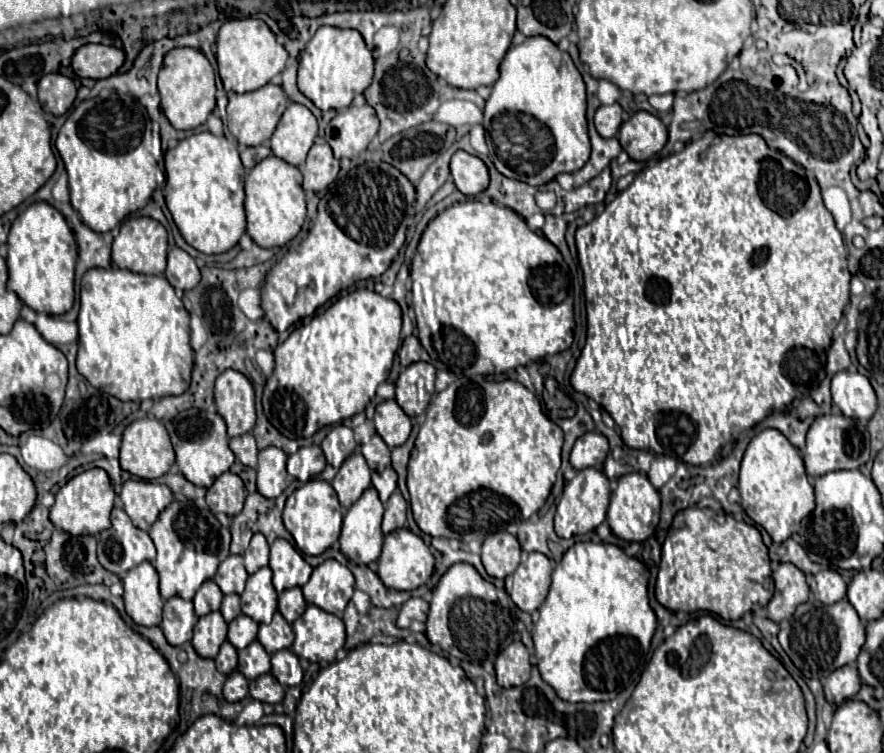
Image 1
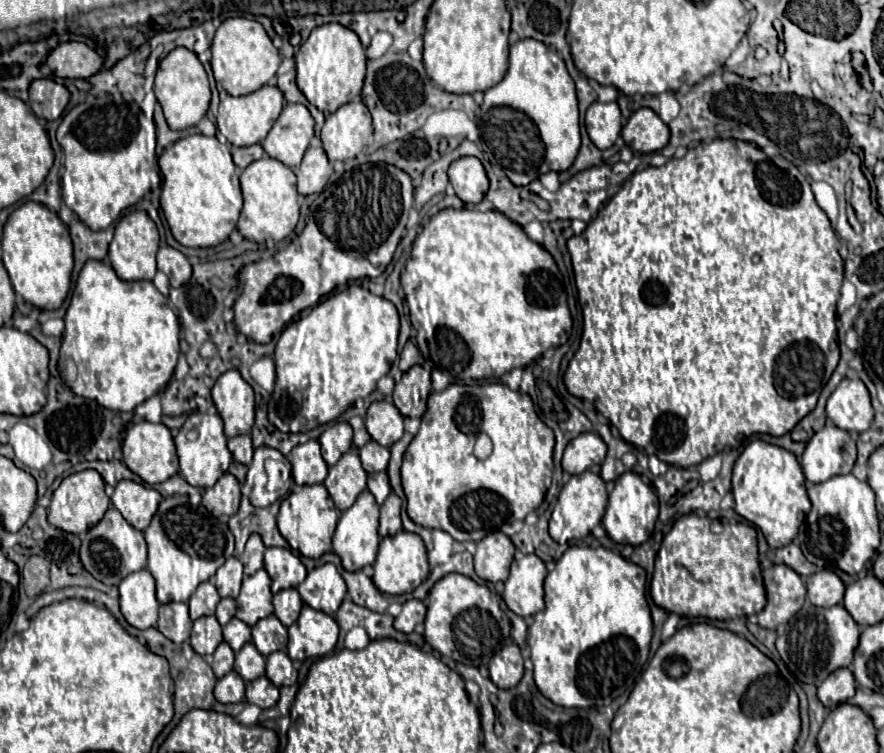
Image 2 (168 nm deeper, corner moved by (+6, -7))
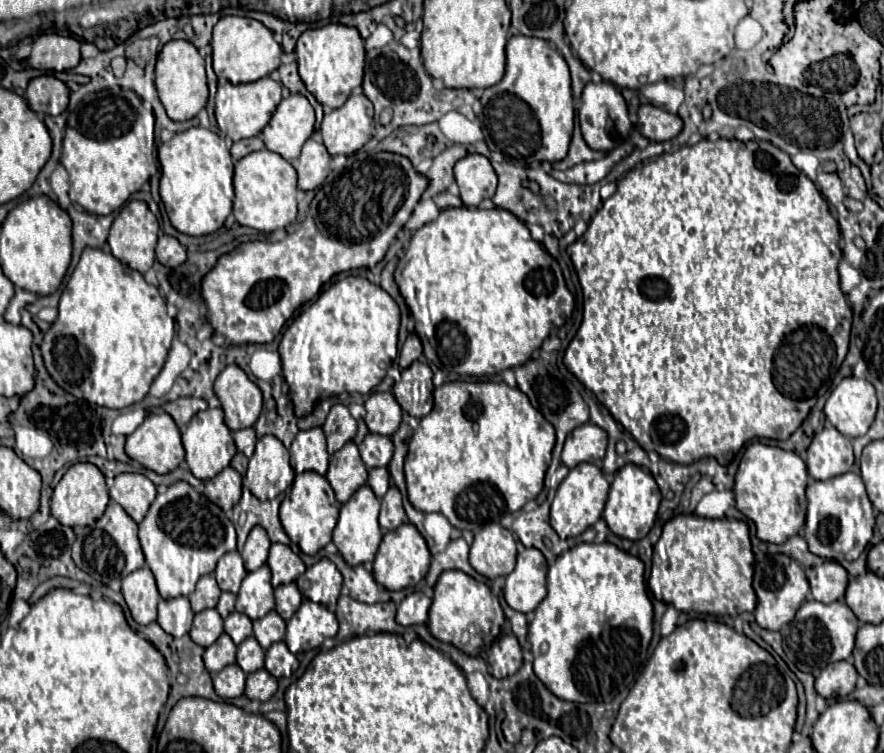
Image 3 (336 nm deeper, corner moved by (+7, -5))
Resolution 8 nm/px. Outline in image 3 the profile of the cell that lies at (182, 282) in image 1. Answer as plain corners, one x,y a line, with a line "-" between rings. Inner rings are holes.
161,235
157,241
157,261
165,267
177,267
179,263
185,263
185,247
169,235

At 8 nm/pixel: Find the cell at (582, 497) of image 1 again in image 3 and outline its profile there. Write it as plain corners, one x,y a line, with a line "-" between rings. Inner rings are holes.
581,463
569,471
569,475
561,481
557,495
551,505
551,527
557,531
561,539
567,537
577,537
581,535
587,527
591,527
603,513
605,501
609,493
609,483
599,467
593,463

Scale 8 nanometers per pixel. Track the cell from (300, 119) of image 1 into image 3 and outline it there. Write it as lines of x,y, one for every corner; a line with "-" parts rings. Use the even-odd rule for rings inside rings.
289,95
277,105
271,121
261,131
261,137
269,151
291,161
299,157
301,147
311,137
313,129
315,113
307,97

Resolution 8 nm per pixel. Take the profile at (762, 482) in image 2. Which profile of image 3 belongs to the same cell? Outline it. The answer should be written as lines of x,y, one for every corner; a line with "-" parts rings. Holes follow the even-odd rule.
759,441
751,443
739,463
735,475
735,501
737,509
755,523
757,537
769,543
785,543
791,535
797,535
805,525
805,487
807,487
807,467
805,461
793,453
779,447
763,445

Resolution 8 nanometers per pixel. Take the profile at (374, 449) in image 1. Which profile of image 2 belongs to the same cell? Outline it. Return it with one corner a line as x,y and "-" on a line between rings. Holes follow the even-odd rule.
368,441
360,449
360,459
362,459
362,465
364,465
366,473
386,471
388,461
390,461
390,451
388,451
388,447
378,445
376,441

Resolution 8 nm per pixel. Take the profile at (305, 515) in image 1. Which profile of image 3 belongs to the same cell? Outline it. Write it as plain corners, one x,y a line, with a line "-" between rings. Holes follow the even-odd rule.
305,471
295,477
289,493
281,501
281,523
291,543
299,545
299,549
305,555
315,555
331,541
331,533
333,533
333,527
337,525
339,509
341,505
337,503
329,481
315,471

